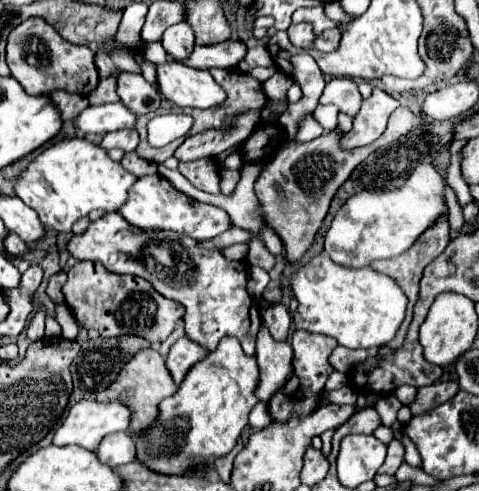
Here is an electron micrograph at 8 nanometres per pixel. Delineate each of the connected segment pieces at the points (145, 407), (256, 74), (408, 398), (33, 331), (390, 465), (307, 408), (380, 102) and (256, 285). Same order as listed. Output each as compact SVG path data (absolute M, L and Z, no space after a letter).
M144 349L144 351L138 351L128 363L126 367L122 367L118 379L106 389L102 391L102 395L98 395L96 399L98 401L118 401L118 403L124 403L130 407L132 411L132 419L130 419L130 427L132 431L142 431L146 427L150 427L150 423L154 423L156 419L156 413L158 413L158 403L172 395L176 391L176 383L170 379L170 373L166 371L166 365L164 365L164 359L158 351L154 349Z
M272 65L272 67L268 67L268 69L266 69L266 67L256 67L256 69L250 69L250 71L248 71L248 75L252 75L256 81L264 83L264 81L266 81L268 77L272 77L276 71L278 71L278 69L276 69L274 65Z
M402 385L400 389L396 389L395 396L398 398L402 405L408 405L414 401L416 397L416 387L408 387L408 385Z
M40 307L34 313L34 317L30 319L28 329L26 329L26 335L28 335L30 341L36 341L36 339L44 337L44 319L46 319L46 307Z
M392 439L388 443L388 457L386 461L382 463L382 467L378 469L378 473L388 473L388 475L394 475L396 469L404 463L404 445L396 439Z
M294 331L292 333L292 347L294 347L294 375L288 379L288 383L272 397L268 403L270 417L274 421L286 421L290 415L306 415L312 413L318 407L320 391L324 389L324 383L328 375L334 371L328 363L328 355L338 343L326 335L310 335L308 331Z
M374 87L372 95L362 101L360 111L354 115L352 129L344 133L342 147L352 149L376 141L386 129L388 117L392 115L394 109L398 109L398 105L400 103L394 97L390 97L386 91Z
M258 266L250 267L247 291L254 300L262 298L262 294L269 282L270 277L265 270Z

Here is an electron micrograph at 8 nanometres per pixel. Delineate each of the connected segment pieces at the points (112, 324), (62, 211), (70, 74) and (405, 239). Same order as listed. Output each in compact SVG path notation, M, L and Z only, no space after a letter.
M78 261L68 271L68 281L62 287L66 303L76 321L86 329L96 329L102 337L138 335L150 345L160 345L170 337L176 323L184 317L184 307L160 295L146 279L134 275L116 275L106 271L98 261Z
M72 137L46 147L28 169L16 177L14 191L38 213L42 225L60 233L70 233L74 221L88 215L92 209L104 209L106 213L118 211L134 181L136 177L118 161L112 161L100 145L82 137Z
M30 17L10 31L6 61L12 77L16 77L16 81L30 95L44 95L56 89L88 95L98 85L98 73L94 71L94 53L88 47L66 41L44 19Z
M418 165L410 179L406 181L406 185L396 191L360 191L348 197L346 203L336 213L336 217L332 219L332 225L324 237L324 251L334 263L348 267L366 267L374 259L388 259L406 251L418 239L418 235L422 235L422 231L426 231L434 223L434 219L438 219L438 215L444 209L446 203L442 177L436 173L432 165Z

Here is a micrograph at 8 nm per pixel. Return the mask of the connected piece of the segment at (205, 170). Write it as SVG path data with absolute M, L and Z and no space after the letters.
M200 159L200 161L192 161L192 163L182 163L178 167L178 171L200 191L206 193L218 193L218 169L216 169L216 161L214 159Z

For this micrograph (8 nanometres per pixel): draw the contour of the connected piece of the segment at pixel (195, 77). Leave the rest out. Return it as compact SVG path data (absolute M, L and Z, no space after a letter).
M178 61L156 65L156 87L158 93L176 107L208 109L226 97L208 71L192 69Z

